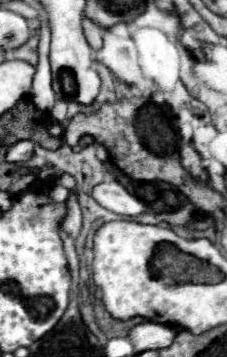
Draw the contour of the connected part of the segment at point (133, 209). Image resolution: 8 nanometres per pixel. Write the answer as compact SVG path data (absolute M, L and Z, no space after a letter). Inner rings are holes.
M109 181L109 183L101 183L93 189L93 199L119 215L127 215L127 217L137 217L141 213L147 213L149 209L145 207L143 201L139 201L135 195L131 195L121 183L117 181Z

